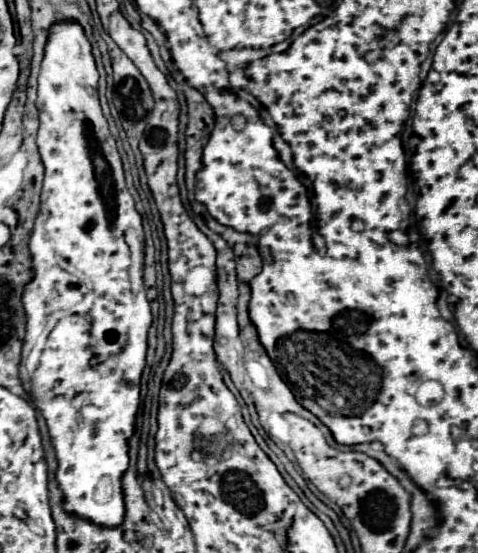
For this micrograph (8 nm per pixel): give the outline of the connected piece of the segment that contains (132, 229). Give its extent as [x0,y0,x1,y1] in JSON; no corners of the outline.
[20,18,152,528]

